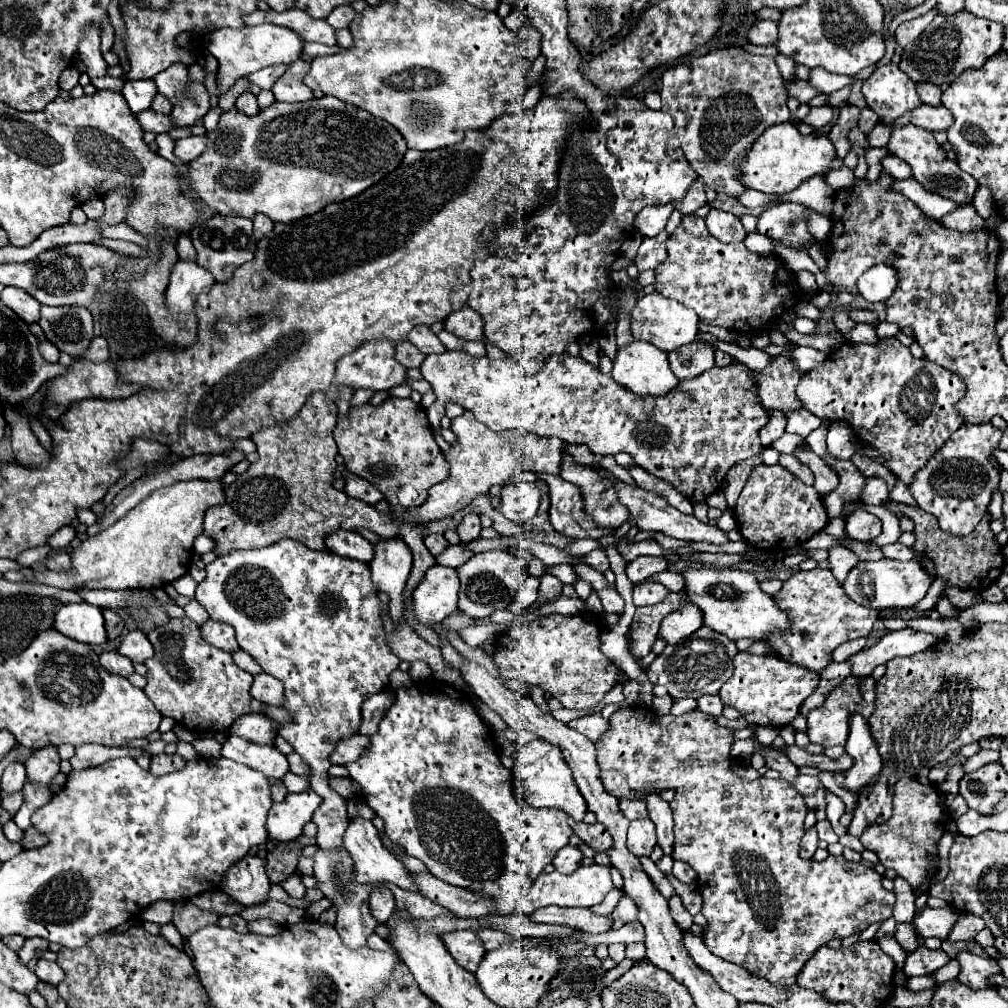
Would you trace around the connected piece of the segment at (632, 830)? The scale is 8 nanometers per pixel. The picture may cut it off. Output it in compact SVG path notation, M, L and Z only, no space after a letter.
M651 818L633 820L631 826L629 826L627 848L635 856L649 856L653 852L655 844L657 844L657 836L655 836L655 830L653 830L653 820Z

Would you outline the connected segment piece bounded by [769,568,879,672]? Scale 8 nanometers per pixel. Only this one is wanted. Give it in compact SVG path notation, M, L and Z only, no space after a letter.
M815 568L791 576L775 598L779 606L789 612L791 628L785 630L785 634L773 634L769 638L771 648L779 654L779 658L793 664L803 664L815 672L821 672L833 660L831 654L839 644L869 636L879 618L877 610L855 604L827 568Z

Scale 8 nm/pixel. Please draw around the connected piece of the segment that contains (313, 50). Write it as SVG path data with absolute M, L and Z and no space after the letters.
M305 42L302 53L314 58L317 56L339 53L341 51L342 48L337 45L327 46L316 42Z

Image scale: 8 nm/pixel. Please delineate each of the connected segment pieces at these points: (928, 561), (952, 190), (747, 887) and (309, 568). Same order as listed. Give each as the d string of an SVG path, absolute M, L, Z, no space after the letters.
M893 500L883 502L883 508L889 510L891 514L895 514L897 518L905 516L905 518L913 520L913 524L915 524L915 530L913 530L913 534L915 534L915 544L913 544L915 560L923 566L923 570L931 578L943 578L945 580L945 590L941 594L941 598L947 598L947 588L985 590L987 586L991 586L1001 576L1003 566L1005 566L1005 556L1003 556L1003 546L995 540L995 534L989 528L989 524L991 524L989 512L977 524L973 534L953 536L953 534L943 532L937 524L937 518L933 518L933 514L923 512L921 508L893 502Z
M907 124L903 128L895 128L893 134L891 134L891 140L887 144L889 152L893 156L899 156L901 160L905 160L907 164L911 164L913 168L913 178L929 192L935 192L935 194L941 194L949 200L953 200L955 204L971 204L973 202L973 196L975 196L975 190L977 190L977 180L969 174L965 174L957 162L949 160L947 154L939 148L939 144L935 142L933 134L929 134L927 130L921 130L919 126L913 126L913 124Z
M629 706L629 708L621 708L619 712L615 712L609 718L609 730L605 730L605 734L601 734L601 740L595 742L595 746L597 746L597 764L599 764L599 770L601 770L601 782L603 782L603 786L605 786L605 790L609 794L613 794L617 798L643 798L643 794L649 792L649 790L661 792L661 790L673 788L675 794L670 802L675 836L673 860L687 862L697 872L697 888L699 888L699 892L703 896L701 914L707 918L707 928L703 932L705 946L715 956L723 958L727 962L733 962L737 966L745 966L745 970L749 970L749 974L757 974L757 978L765 978L767 982L781 984L781 986L793 986L797 982L797 974L801 972L801 966L805 966L805 962L815 954L815 950L819 946L827 944L831 938L837 938L837 936L845 938L845 936L849 936L853 932L865 930L873 922L887 920L891 916L891 912L893 912L895 896L893 896L893 892L887 892L881 886L881 876L873 868L867 868L867 866L855 864L855 862L849 864L843 856L829 856L823 862L799 858L799 842L801 842L801 836L805 832L803 822L805 822L805 814L807 814L807 806L805 806L803 796L799 792L795 792L791 788L791 784L785 782L783 778L769 780L769 778L762 776L754 781L746 781L743 778L733 776L729 772L729 762L731 762L729 748L731 748L731 744L733 744L731 730L717 726L715 718L703 714L701 710L693 710L693 712L683 714L683 716L671 716L671 714L661 716L661 714L655 714L655 710L647 708L647 706L643 706L643 708L637 706L637 710Z
M281 540L277 544L271 544L267 548L259 548L259 550L235 550L227 556L219 556L215 558L209 566L205 566L207 570L207 578L197 586L197 592L195 592L195 600L199 604L205 606L205 610L209 612L211 618L215 620L223 620L223 622L229 622L235 632L237 632L237 642L239 646L249 652L257 664L263 668L263 672L275 676L277 680L281 680L285 684L285 702L283 702L283 710L289 712L291 720L289 722L283 722L277 726L277 734L283 736L291 746L293 750L309 764L311 768L311 788L323 798L323 804L317 808L317 812L313 814L313 822L317 824L319 832L317 832L317 844L321 850L335 850L335 848L343 848L343 834L347 830L347 824L349 824L349 818L347 818L347 808L345 808L345 798L341 798L337 792L333 792L329 788L329 778L327 778L327 770L329 770L329 754L333 752L335 748L335 742L345 738L345 736L351 736L351 734L357 734L357 728L361 724L361 702L365 700L367 694L377 694L381 692L387 684L389 684L389 674L399 666L399 658L395 654L391 654L391 650L387 648L385 644L385 632L383 632L383 622L381 622L381 602L377 598L377 588L373 588L373 582L371 582L371 572L369 572L369 566L363 564L363 562L357 562L357 560L349 560L349 558L343 558L343 556L337 556L337 554L331 554L331 552L317 552L317 550L309 550L305 544L297 542L297 540Z

